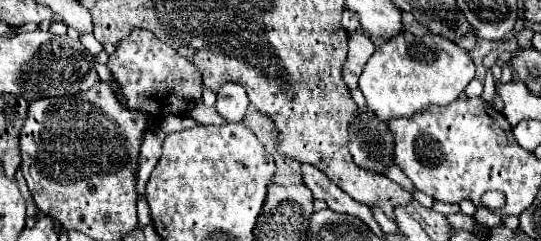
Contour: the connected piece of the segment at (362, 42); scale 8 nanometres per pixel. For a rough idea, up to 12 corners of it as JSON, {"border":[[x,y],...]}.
{"border":[[349,34],[343,80],[357,88],[375,46],[367,34]]}

